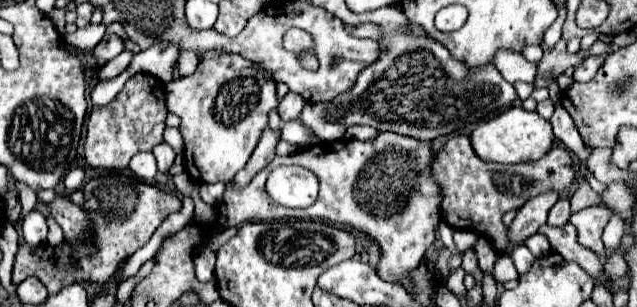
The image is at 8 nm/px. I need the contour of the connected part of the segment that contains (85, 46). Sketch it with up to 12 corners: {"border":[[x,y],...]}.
{"border":[[105,26],[65,32],[65,44],[91,52],[105,36]]}

